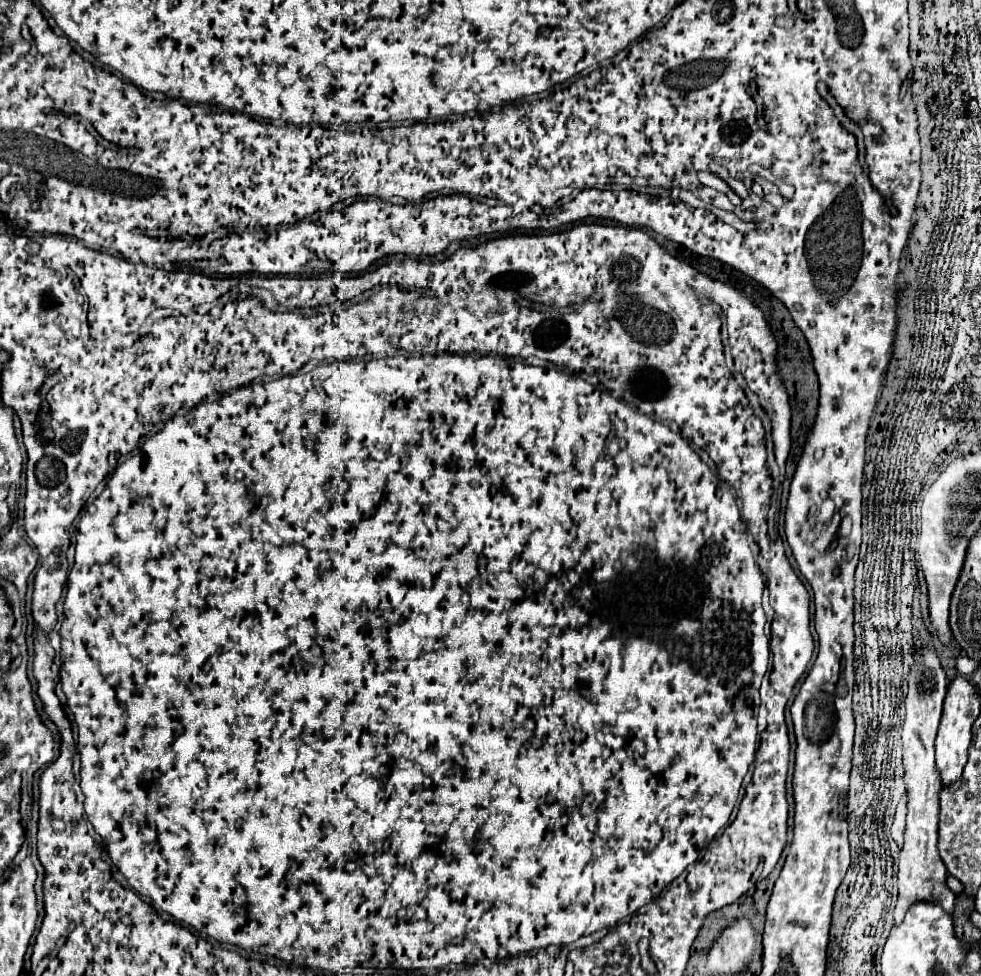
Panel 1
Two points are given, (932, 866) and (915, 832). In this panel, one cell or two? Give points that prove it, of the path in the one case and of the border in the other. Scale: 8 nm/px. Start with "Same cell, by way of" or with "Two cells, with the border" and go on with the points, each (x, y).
Same cell, by way of (927, 863), (915, 857)

